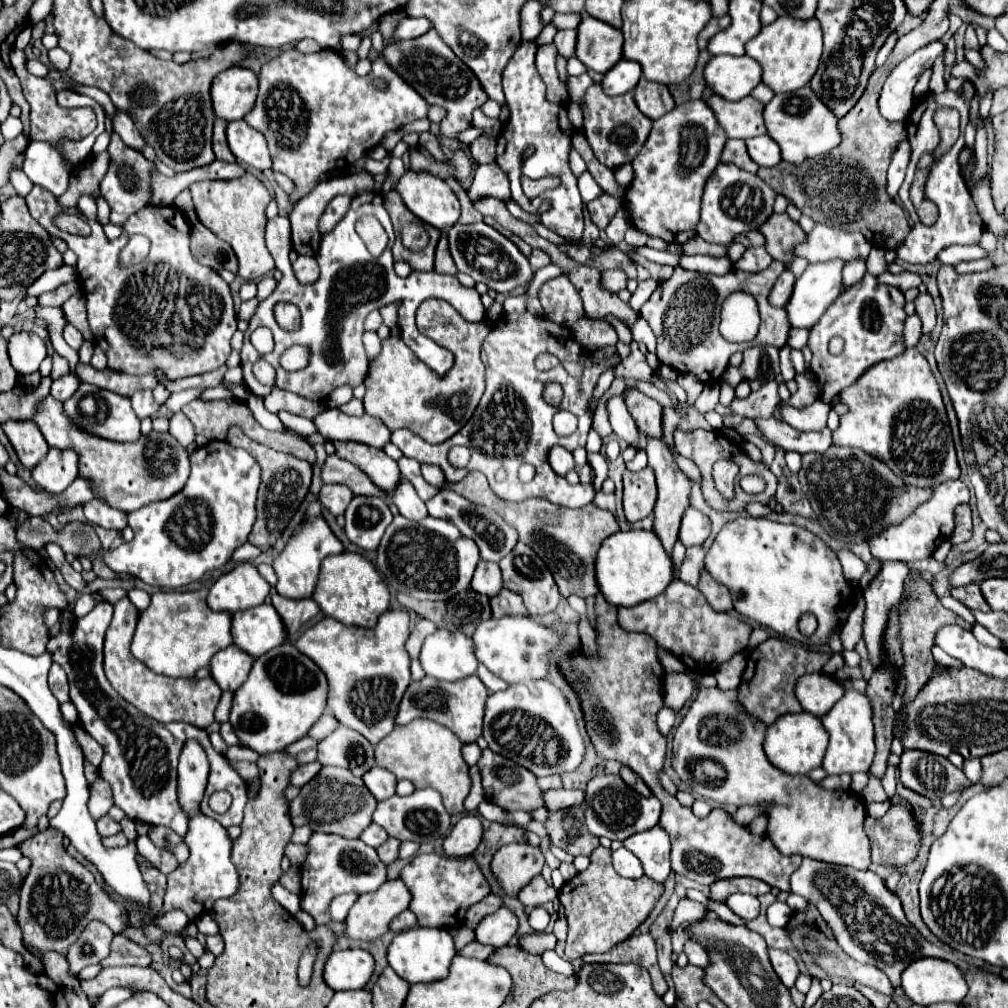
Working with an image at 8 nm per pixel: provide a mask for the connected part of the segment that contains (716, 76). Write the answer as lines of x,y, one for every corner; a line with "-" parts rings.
714,56
704,68
706,86
726,100
742,100
762,82
762,66
750,56

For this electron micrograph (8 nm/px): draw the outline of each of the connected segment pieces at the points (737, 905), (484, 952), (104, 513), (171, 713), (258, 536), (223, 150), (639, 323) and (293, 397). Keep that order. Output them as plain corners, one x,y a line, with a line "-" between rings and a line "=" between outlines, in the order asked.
732,894
732,896
728,896
726,904
742,920
754,920
760,912
760,902
752,894
=
476,940
460,950
460,954
464,954
464,956
474,956
474,958
480,958
480,960
486,960
492,952
496,952
494,946
484,946
484,944
476,942
=
88,504
84,506
84,516
88,522
102,526
106,530
124,530
126,528
126,514
110,508
108,504
=
122,598
114,604
114,618
108,626
106,632
106,642
104,642
104,668
110,684
114,690
134,704
140,712
146,716
158,720
158,722
188,722
198,728
208,728
214,722
214,710
218,706
218,700
222,696
220,686
216,686
214,678
168,678
164,674
156,674
148,670
140,660
136,660
130,652
130,642
132,634
136,630
138,622
138,610
136,606
128,600
=
238,426
230,428
228,444
248,450
262,466
262,484
260,484
258,502
256,502
258,518
256,518
256,524
254,524
250,536
248,536
248,542
258,546
262,552
266,552
276,542
276,538
284,532
284,528
292,520
294,512
298,510
300,502
304,500
304,496
308,492
308,486
310,486
310,480
312,480
312,466
304,460
298,460
298,458
290,456
290,454
270,450
268,446
262,446
262,444
250,440
=
216,118
214,122
214,154
218,160
224,160
224,162
234,162
236,158
230,154
230,148
228,148
228,142
226,142
226,124
222,118
=
642,316
636,320
636,326
632,326
632,336
636,342
644,342
648,346
648,352
656,352
656,336
=
274,388
264,398
264,406
270,412
286,410
310,420
325,410
325,405
320,401
311,401
286,390
280,390
280,388

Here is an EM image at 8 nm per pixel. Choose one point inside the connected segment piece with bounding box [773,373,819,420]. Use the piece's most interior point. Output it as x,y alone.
807,393

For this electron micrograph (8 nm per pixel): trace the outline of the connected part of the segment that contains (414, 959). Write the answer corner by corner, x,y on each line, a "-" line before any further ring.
412,928
394,936
388,948
388,964
390,968
410,984
418,982
436,982
448,976
452,958
456,956
454,940
448,930
444,928

